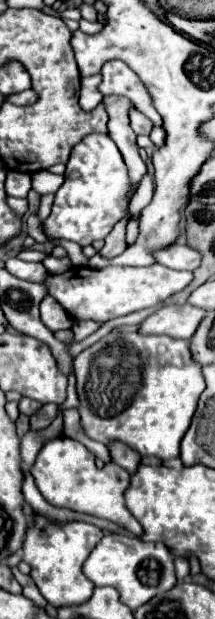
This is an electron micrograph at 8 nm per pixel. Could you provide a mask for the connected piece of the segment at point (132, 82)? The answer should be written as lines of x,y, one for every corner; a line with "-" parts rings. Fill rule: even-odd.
108,61
102,67
102,95
124,95
128,97
134,107
138,107
156,127
162,127
162,117
152,107
148,91
142,87
142,81
122,63
122,61

